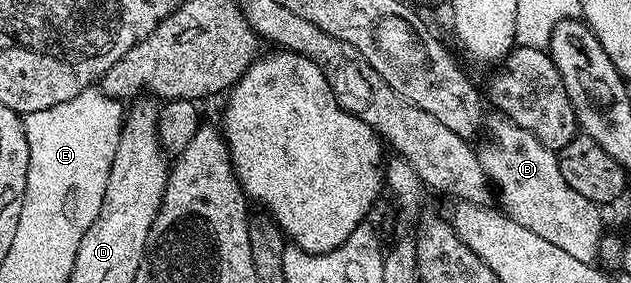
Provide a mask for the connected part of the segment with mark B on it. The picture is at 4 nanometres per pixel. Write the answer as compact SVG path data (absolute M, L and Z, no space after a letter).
M495 113L492 116L492 119L490 116L485 123L487 140L484 141L483 148L479 147L477 152L480 165L497 192L497 199L499 195L500 201L503 202L501 207L507 218L517 221L517 225L525 225L525 229L537 233L537 237L545 237L545 241L565 249L569 257L577 257L577 261L595 263L599 257L599 243L605 232L603 219L599 216L600 208L577 193L565 181L561 169L558 168L559 157L556 152L541 145L541 141L537 141L537 137L529 133L529 129L521 129L521 125L514 123L507 115Z

